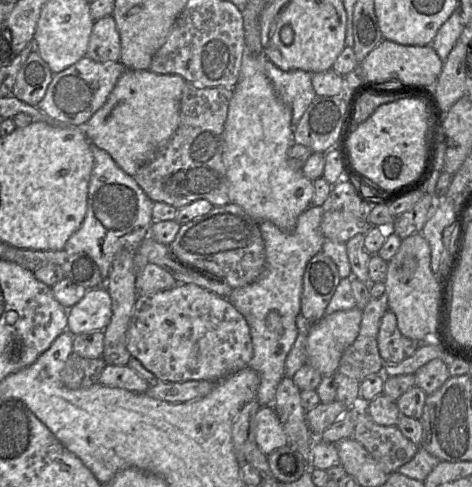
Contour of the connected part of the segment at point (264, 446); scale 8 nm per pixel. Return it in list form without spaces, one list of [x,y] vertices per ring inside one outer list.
[[[272,404],[261,406],[255,421],[255,442],[265,455],[287,445],[287,436]]]

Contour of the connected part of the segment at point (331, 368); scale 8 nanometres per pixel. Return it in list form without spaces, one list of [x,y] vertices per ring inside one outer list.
[[[354,307],[325,315],[313,323],[307,337],[307,362],[323,376],[333,376],[344,351],[360,330],[362,310]]]

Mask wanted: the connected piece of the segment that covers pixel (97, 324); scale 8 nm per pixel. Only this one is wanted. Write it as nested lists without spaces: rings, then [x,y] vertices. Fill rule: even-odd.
[[[105,287],[88,290],[84,297],[67,311],[67,330],[74,336],[91,331],[104,331],[112,317],[112,300]]]

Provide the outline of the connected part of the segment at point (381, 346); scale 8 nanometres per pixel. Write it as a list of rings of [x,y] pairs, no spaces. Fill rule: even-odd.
[[[389,309],[383,315],[377,336],[378,351],[385,364],[399,364],[414,354],[420,342],[401,334],[397,319]]]

